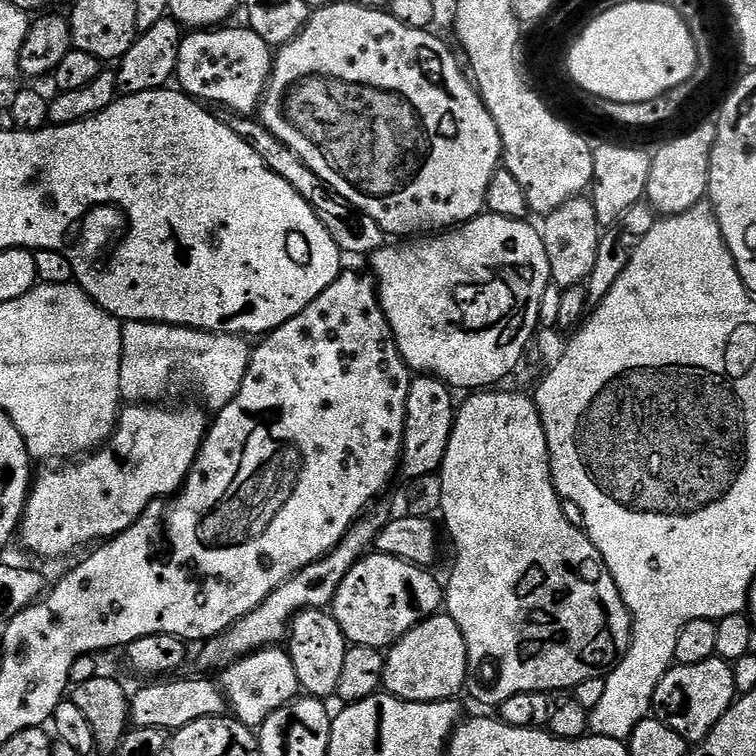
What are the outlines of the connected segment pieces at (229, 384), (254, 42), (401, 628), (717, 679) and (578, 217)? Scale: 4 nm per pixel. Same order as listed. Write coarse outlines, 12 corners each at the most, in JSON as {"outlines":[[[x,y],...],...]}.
{"outlines":[[[130,320],[120,395],[160,402],[172,372],[203,407],[232,401],[248,369],[243,336]],[[252,28],[189,31],[174,80],[232,114],[259,109],[274,52]],[[378,551],[330,605],[349,645],[387,650],[441,611],[427,567]],[[729,661],[669,668],[654,716],[706,739],[737,699]],[[578,195],[543,217],[551,283],[584,284],[602,226]]]}

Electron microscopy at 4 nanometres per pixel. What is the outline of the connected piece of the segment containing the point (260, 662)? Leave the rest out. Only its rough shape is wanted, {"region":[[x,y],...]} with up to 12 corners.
{"region":[[278,646],[221,671],[235,719],[251,729],[301,691]]}

